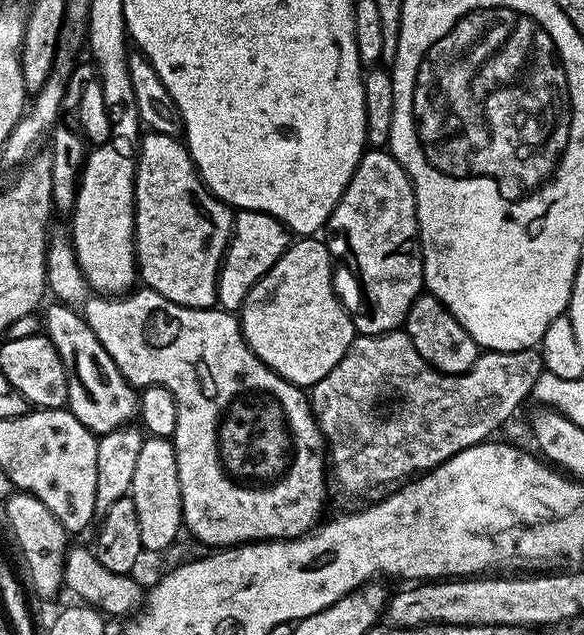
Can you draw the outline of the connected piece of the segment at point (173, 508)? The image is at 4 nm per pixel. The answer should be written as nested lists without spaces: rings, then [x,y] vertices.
[[[148,436],[144,440],[133,471],[130,497],[137,507],[137,520],[141,530],[141,543],[148,554],[167,549],[184,528],[181,503],[181,479],[177,479],[175,446],[166,437]]]

